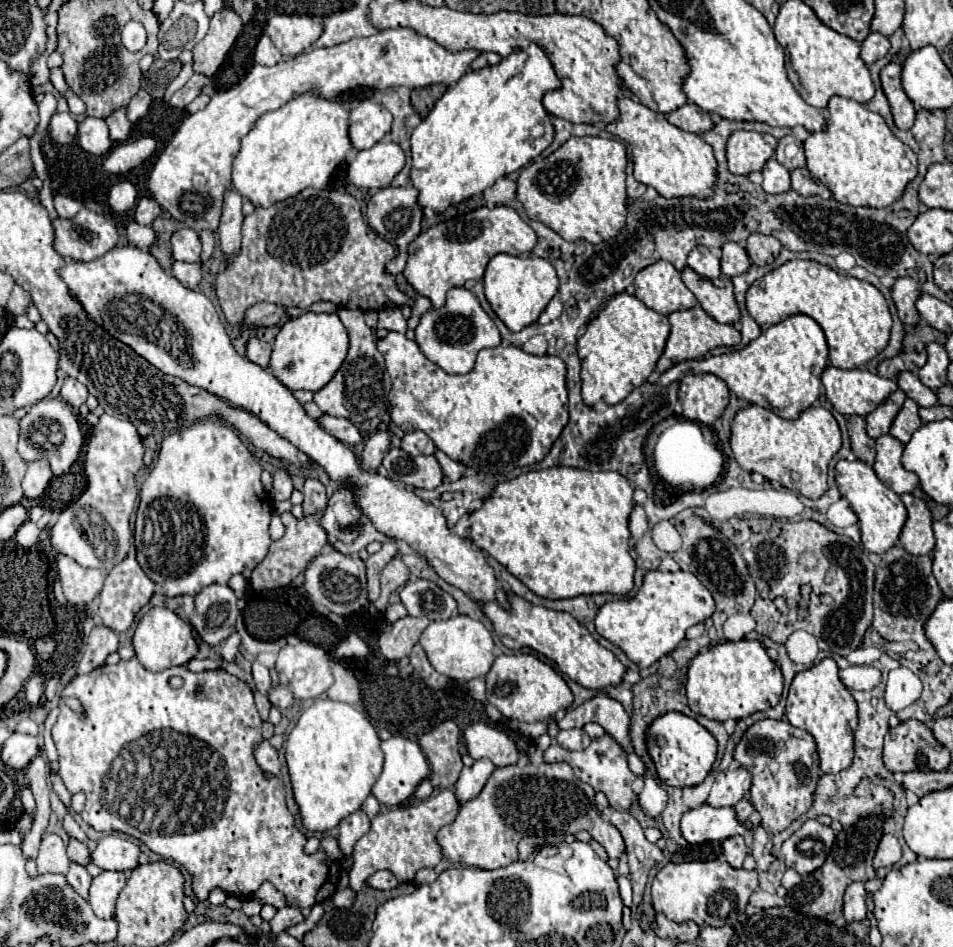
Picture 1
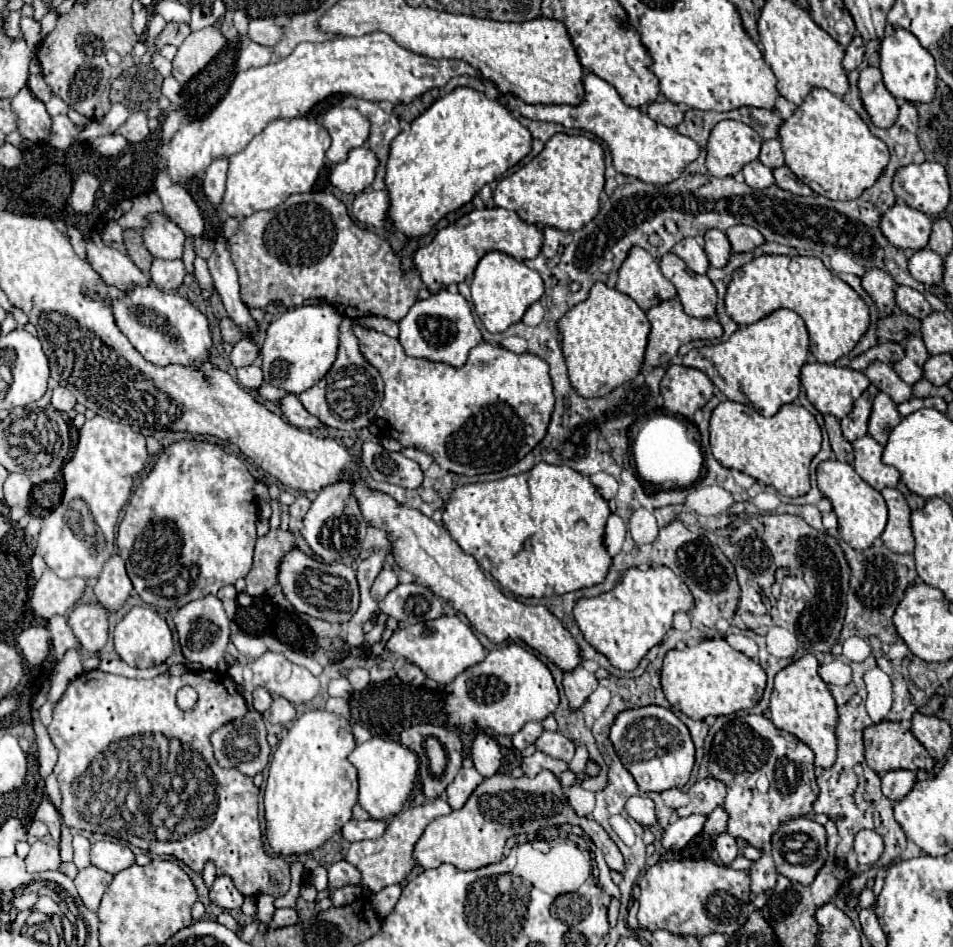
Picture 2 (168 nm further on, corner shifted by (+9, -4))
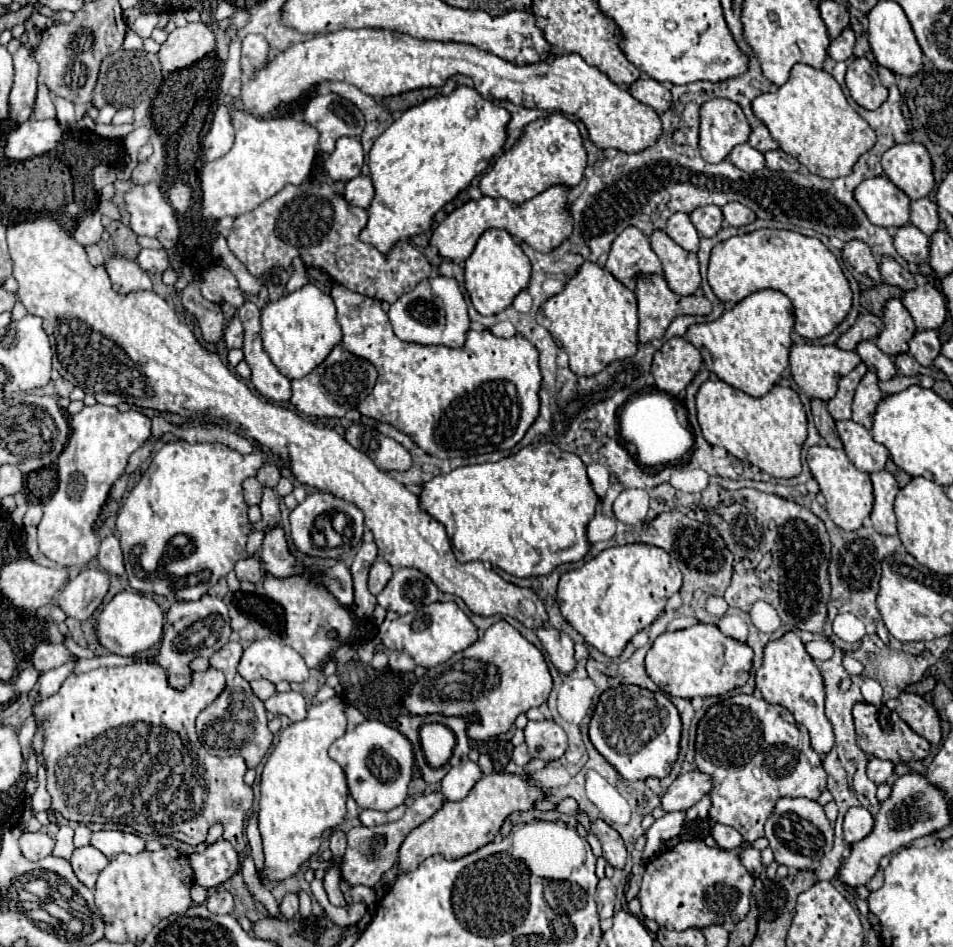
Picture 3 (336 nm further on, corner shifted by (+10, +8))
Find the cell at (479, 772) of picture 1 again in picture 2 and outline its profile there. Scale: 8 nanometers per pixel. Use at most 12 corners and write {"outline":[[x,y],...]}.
{"outline":[[460,768],[446,788],[452,810],[462,808],[484,776]]}

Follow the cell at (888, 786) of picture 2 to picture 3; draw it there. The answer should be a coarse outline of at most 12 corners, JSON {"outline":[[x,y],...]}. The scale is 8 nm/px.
{"outline":[[869,758],[869,780],[883,784],[893,774],[893,762]]}

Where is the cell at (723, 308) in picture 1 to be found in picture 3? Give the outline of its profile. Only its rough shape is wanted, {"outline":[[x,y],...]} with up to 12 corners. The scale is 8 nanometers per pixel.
{"outline":[[663,230],[651,248],[669,288],[691,296],[701,286],[697,254]]}

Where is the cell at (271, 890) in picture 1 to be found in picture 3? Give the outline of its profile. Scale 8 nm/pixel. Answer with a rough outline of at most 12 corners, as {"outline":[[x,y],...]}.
{"outline":[[304,891],[299,896],[299,915],[306,919],[311,915],[310,896]]}

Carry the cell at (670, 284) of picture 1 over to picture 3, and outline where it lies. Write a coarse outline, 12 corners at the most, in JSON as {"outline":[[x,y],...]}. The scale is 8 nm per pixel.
{"outline":[[633,226],[613,240],[605,270],[629,290],[637,274],[663,272]]}

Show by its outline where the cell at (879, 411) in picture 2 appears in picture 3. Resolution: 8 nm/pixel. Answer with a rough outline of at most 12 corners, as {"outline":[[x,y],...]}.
{"outline":[[867,372],[855,388],[851,420],[871,430],[873,408],[883,392]]}

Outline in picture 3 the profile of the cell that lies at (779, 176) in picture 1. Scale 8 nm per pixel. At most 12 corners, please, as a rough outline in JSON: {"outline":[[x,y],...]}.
{"outline":[[749,144],[731,150],[729,160],[745,170],[765,168],[761,152]]}

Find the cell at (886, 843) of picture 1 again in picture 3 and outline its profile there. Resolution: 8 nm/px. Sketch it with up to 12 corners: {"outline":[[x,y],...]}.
{"outline":[[863,806],[847,810],[843,838],[863,840],[873,828],[873,816]]}

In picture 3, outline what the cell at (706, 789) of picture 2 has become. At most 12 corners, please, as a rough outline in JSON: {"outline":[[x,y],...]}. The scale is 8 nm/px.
{"outline":[[703,772],[679,774],[663,794],[663,810],[687,810],[709,794]]}

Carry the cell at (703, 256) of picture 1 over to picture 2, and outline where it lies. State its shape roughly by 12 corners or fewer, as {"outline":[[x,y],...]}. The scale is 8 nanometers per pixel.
{"outline":[[696,238],[680,240],[672,250],[696,272],[708,272],[708,258]]}

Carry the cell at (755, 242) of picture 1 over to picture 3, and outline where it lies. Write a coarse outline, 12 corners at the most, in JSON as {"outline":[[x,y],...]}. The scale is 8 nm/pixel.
{"outline":[[729,202],[723,218],[731,226],[745,226],[755,212],[739,202]]}

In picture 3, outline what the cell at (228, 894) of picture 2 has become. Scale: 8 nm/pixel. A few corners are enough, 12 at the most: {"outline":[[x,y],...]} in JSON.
{"outline":[[219,838],[191,854],[195,884],[217,888],[237,872],[239,856]]}

